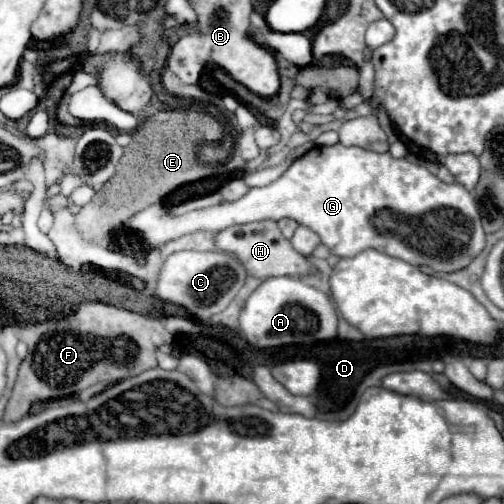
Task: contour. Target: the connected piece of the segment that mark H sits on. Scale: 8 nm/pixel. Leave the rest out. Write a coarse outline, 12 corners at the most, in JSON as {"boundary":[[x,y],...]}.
{"boundary":[[277,221],[215,233],[249,277],[317,273],[281,235]]}

